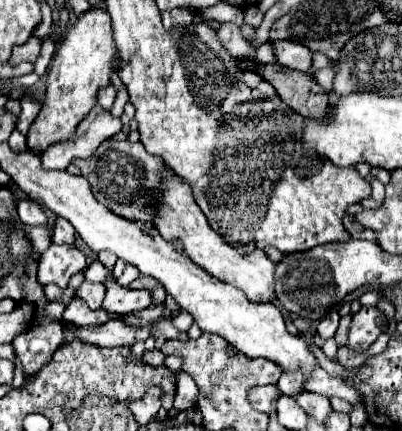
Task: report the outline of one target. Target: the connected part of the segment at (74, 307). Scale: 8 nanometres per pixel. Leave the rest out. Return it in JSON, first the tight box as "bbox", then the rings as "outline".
{"bbox":[63,299,121,325],"outline":[[[73,299],[67,307],[67,311],[63,313],[63,321],[65,323],[75,323],[75,325],[101,325],[107,323],[109,319],[121,319],[121,315],[115,313],[107,313],[107,311],[91,311],[85,303],[81,303],[79,299]]]}

